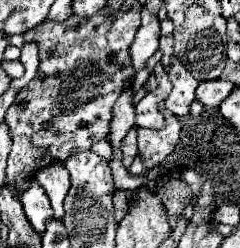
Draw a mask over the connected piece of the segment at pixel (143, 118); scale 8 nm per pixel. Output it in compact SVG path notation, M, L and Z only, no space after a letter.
M162 65L156 67L154 71L158 79L158 89L148 93L138 105L136 105L136 125L138 127L148 127L148 129L162 129L164 127L164 115L160 113L158 105L170 95L172 83L164 71Z

